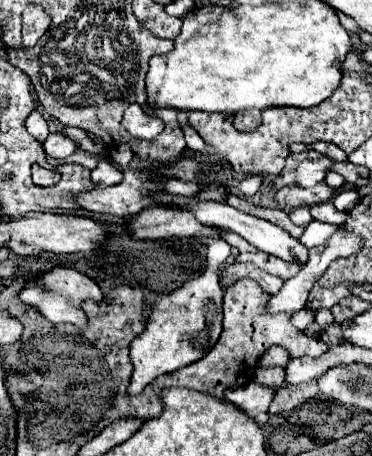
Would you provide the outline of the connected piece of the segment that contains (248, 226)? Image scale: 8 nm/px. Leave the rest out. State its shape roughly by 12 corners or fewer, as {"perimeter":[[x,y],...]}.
{"perimeter":[[156,196],[156,204],[194,210],[198,222],[222,226],[258,250],[306,264],[308,248],[280,226],[228,204],[192,196]]}

